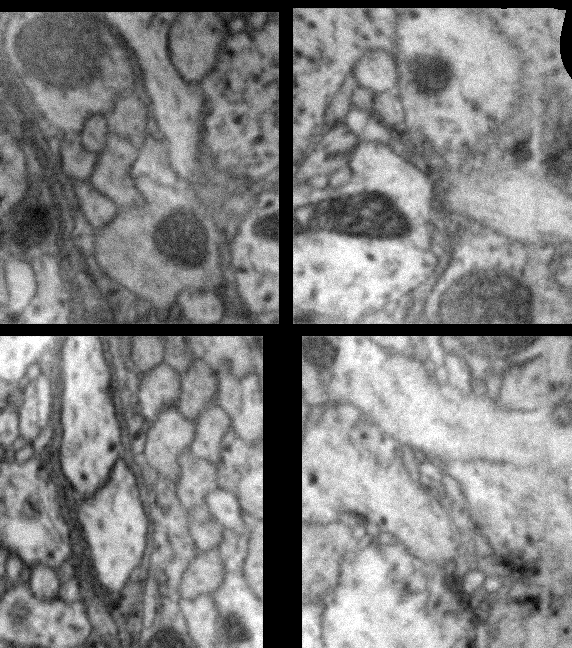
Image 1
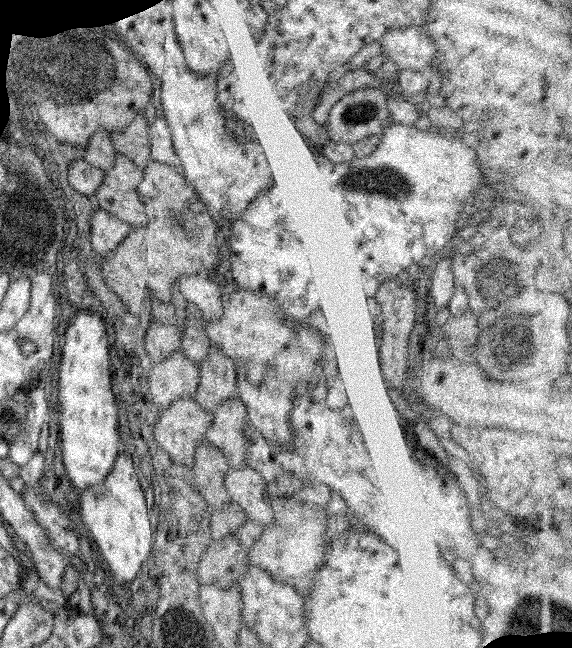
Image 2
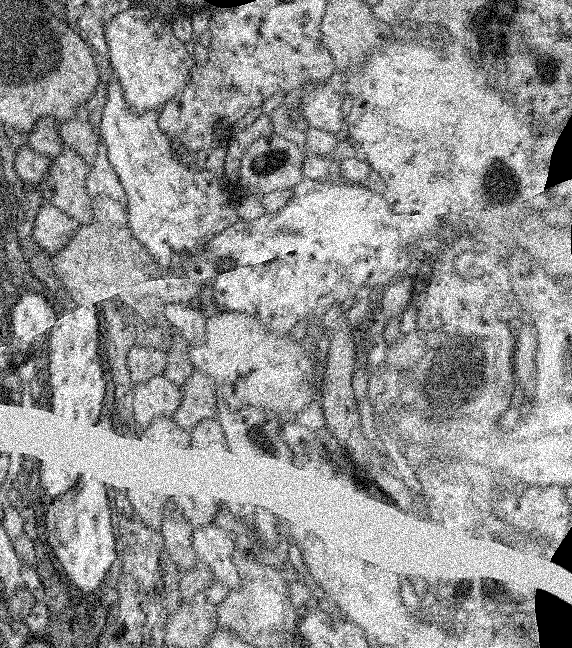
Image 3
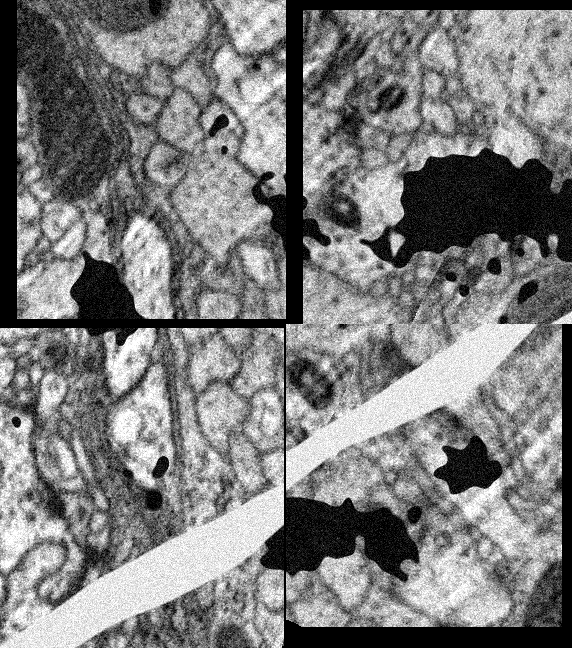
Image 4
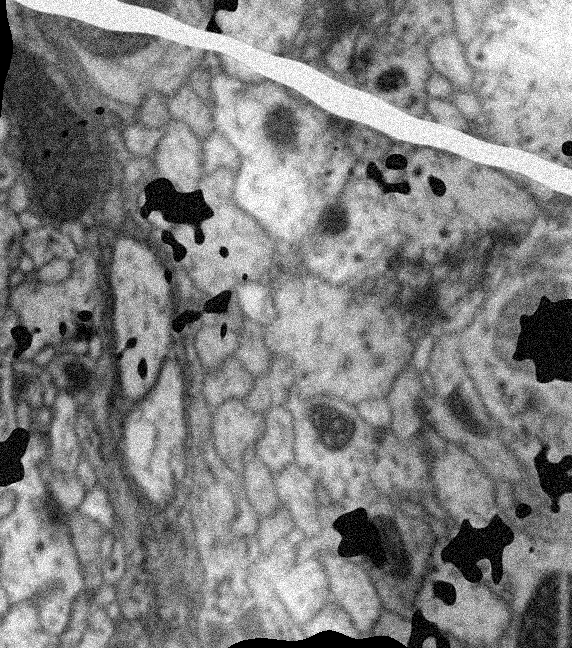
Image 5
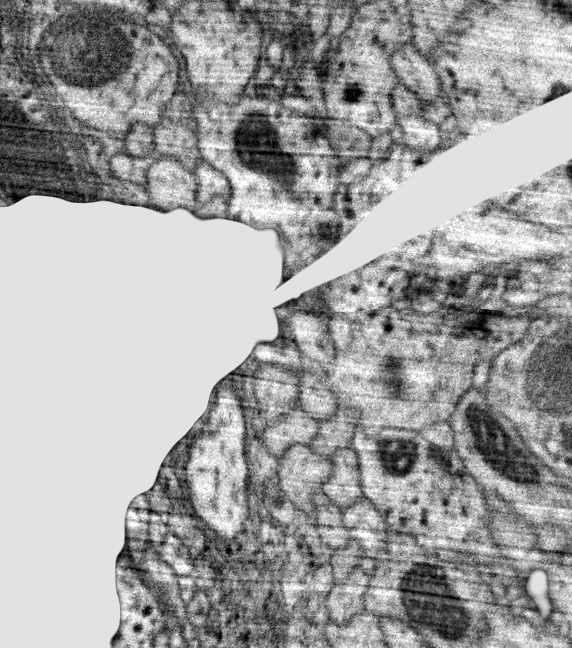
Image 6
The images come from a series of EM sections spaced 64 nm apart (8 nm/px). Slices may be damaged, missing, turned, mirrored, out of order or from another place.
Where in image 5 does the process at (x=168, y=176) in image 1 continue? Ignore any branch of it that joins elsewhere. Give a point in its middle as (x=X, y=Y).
(x=218, y=153)

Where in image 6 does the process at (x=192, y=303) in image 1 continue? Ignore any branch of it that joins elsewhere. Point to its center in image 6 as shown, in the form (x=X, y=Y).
(x=310, y=333)

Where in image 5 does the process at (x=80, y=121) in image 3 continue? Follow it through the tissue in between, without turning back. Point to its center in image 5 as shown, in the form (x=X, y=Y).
(x=186, y=106)

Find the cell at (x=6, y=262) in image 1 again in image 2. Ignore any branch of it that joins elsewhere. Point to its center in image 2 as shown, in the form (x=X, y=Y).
(x=17, y=301)

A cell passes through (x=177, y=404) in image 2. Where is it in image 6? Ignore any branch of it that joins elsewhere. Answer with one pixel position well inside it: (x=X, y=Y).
(x=302, y=472)

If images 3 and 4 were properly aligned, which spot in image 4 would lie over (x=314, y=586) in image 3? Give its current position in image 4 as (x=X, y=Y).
(x=407, y=466)

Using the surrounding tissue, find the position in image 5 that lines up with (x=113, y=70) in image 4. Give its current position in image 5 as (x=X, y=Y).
(x=104, y=98)

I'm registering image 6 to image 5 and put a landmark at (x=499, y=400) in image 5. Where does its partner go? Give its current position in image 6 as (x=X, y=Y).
(x=536, y=439)

